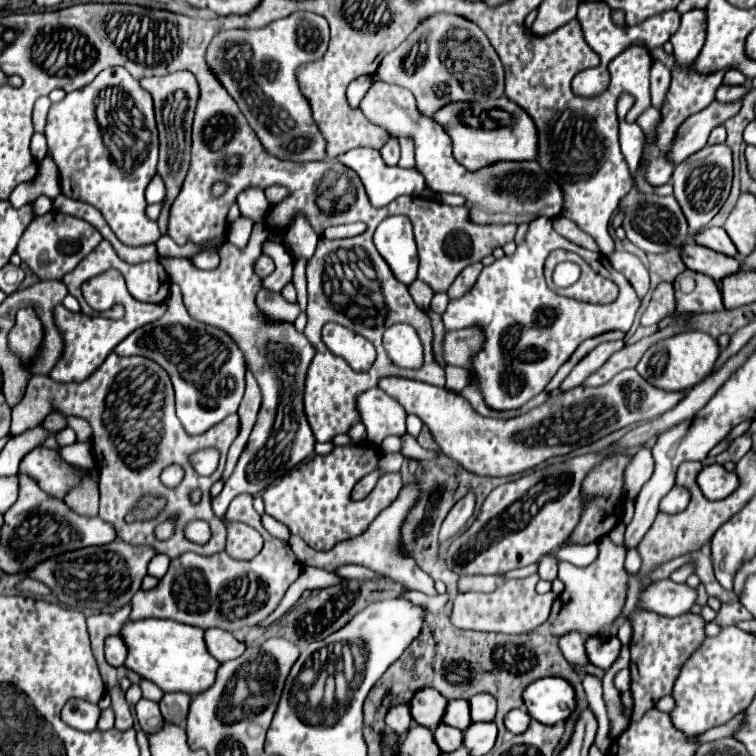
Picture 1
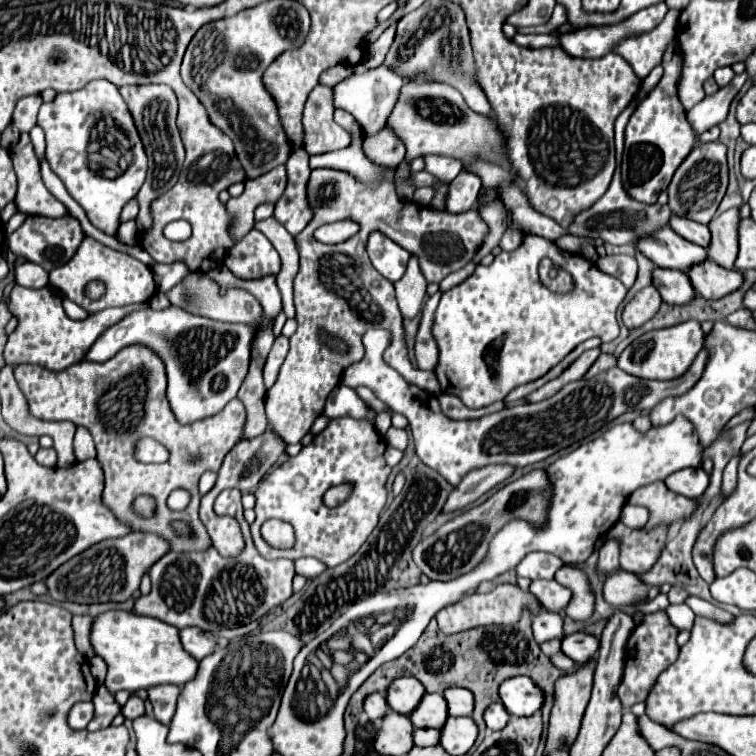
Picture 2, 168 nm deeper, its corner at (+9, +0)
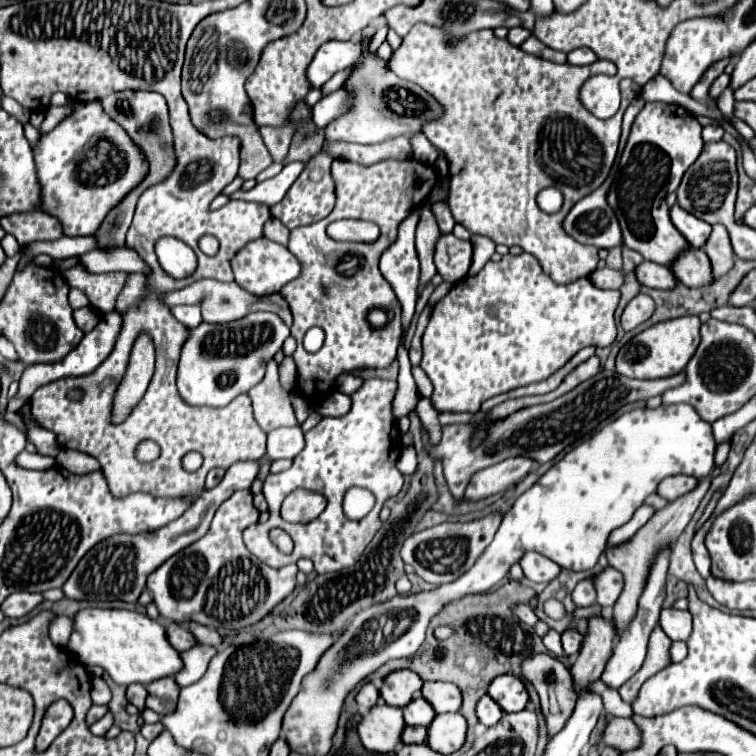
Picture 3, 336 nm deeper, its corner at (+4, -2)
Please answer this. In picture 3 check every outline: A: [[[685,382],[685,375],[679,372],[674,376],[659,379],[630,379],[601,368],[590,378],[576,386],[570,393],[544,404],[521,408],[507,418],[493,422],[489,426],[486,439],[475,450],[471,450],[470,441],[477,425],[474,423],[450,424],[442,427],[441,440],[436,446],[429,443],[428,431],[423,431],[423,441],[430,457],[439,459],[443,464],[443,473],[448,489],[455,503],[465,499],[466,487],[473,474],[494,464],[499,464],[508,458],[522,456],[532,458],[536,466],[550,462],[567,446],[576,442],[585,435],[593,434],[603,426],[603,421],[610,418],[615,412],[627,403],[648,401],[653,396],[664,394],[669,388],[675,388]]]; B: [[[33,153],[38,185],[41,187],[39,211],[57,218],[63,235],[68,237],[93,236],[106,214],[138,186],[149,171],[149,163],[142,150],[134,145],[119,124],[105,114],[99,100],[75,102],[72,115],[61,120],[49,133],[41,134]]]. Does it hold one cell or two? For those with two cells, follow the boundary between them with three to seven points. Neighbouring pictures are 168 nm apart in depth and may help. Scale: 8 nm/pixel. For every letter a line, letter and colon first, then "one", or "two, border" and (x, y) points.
A: one
B: one

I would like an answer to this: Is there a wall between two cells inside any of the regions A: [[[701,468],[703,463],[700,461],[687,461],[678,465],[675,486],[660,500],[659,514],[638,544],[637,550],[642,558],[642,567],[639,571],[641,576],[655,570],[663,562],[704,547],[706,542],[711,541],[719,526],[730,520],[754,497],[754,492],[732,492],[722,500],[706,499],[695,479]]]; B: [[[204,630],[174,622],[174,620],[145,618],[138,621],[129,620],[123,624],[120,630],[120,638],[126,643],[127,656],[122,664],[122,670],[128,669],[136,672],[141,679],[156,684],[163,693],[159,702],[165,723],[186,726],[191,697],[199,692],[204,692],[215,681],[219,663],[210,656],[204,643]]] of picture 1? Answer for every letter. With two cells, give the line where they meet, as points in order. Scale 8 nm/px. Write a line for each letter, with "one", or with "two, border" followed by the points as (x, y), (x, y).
A: two, border (675, 486), (681, 486), (687, 491), (689, 494), (688, 503), (677, 513), (659, 513)
B: two, border (163, 693), (183, 691), (191, 696)

